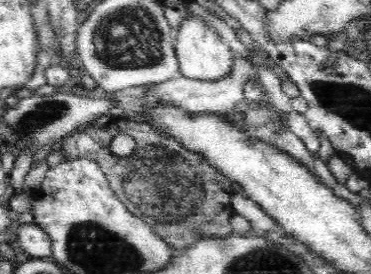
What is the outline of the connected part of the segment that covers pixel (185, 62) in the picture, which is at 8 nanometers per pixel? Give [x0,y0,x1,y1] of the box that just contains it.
[174,17,235,81]

